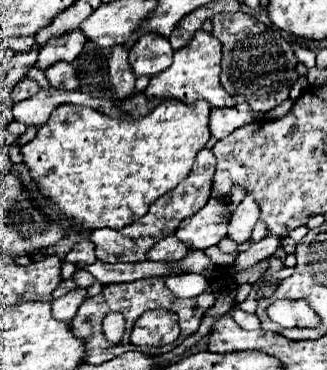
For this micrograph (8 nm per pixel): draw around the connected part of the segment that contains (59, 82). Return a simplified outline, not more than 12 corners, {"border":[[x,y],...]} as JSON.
{"border":[[58,62],[46,70],[52,88],[74,90],[78,78],[74,66]]}

